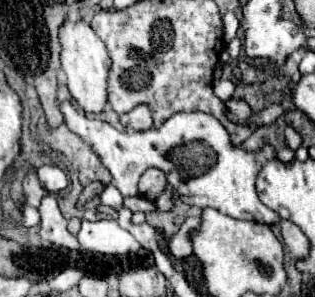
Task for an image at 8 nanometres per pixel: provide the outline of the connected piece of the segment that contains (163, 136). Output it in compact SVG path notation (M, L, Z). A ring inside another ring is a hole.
M73 100L57 102L57 106L63 112L67 128L101 158L113 176L113 184L123 196L137 196L141 174L147 168L159 168L165 172L167 182L175 188L179 198L189 206L215 208L239 220L255 220L263 224L279 222L279 214L269 210L255 192L255 178L259 170L265 162L275 158L273 146L265 146L257 154L231 146L227 130L211 114L203 112L173 114L161 128L149 128L145 132L119 132L99 118L89 118Z

